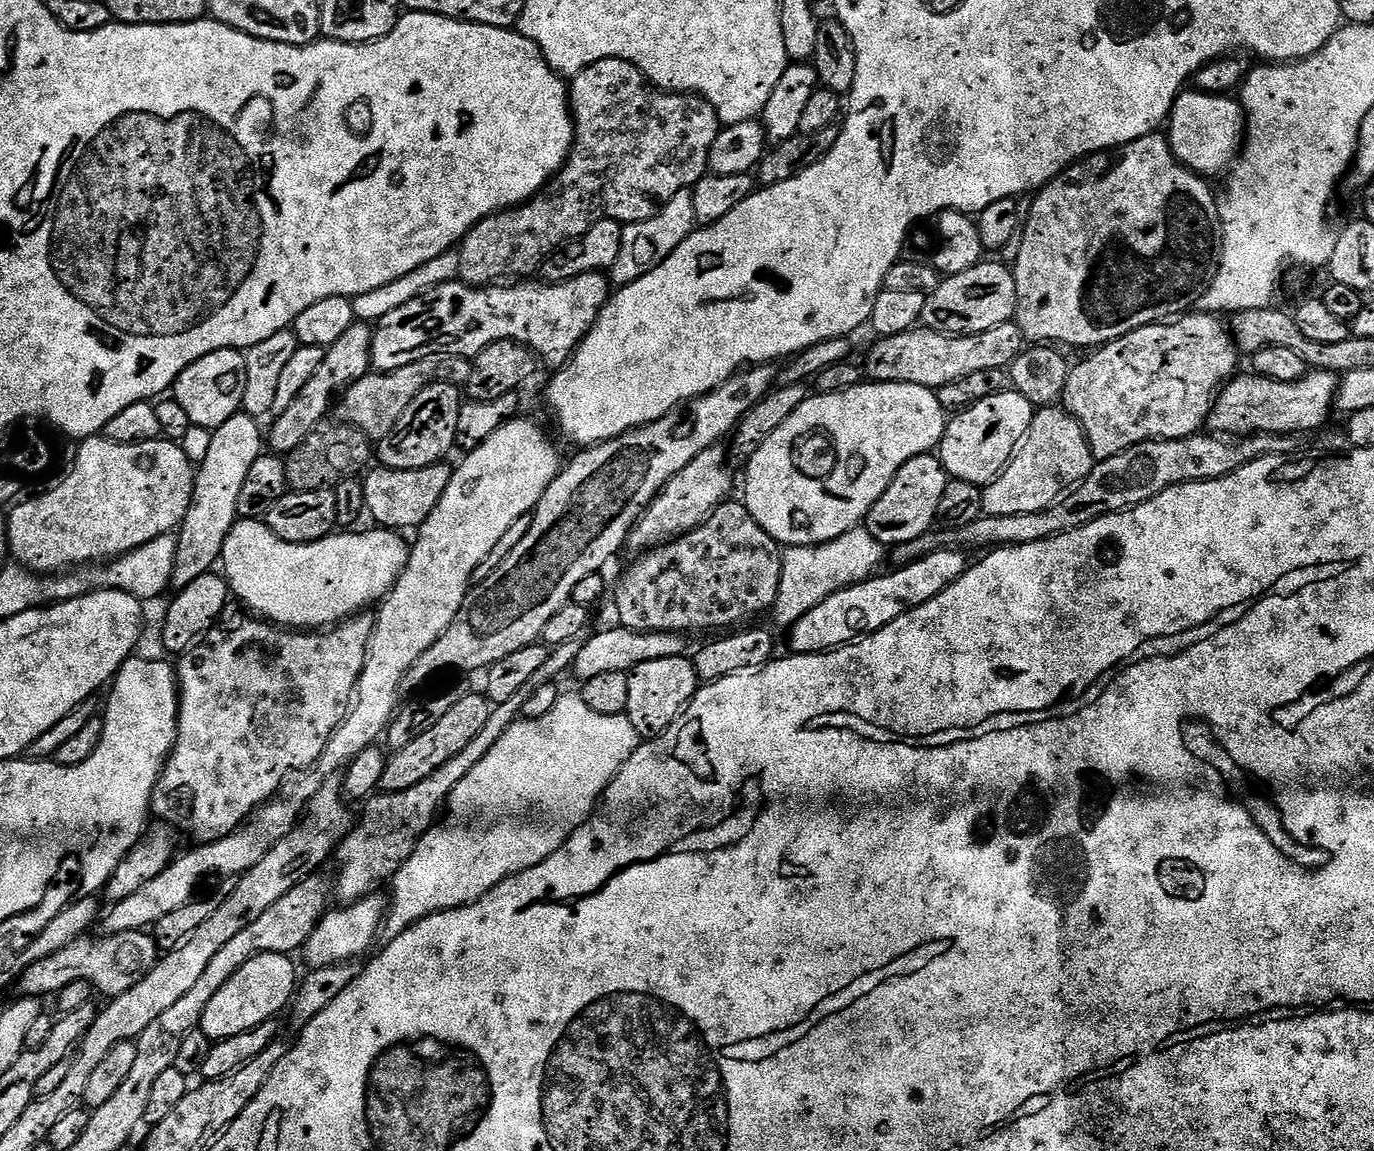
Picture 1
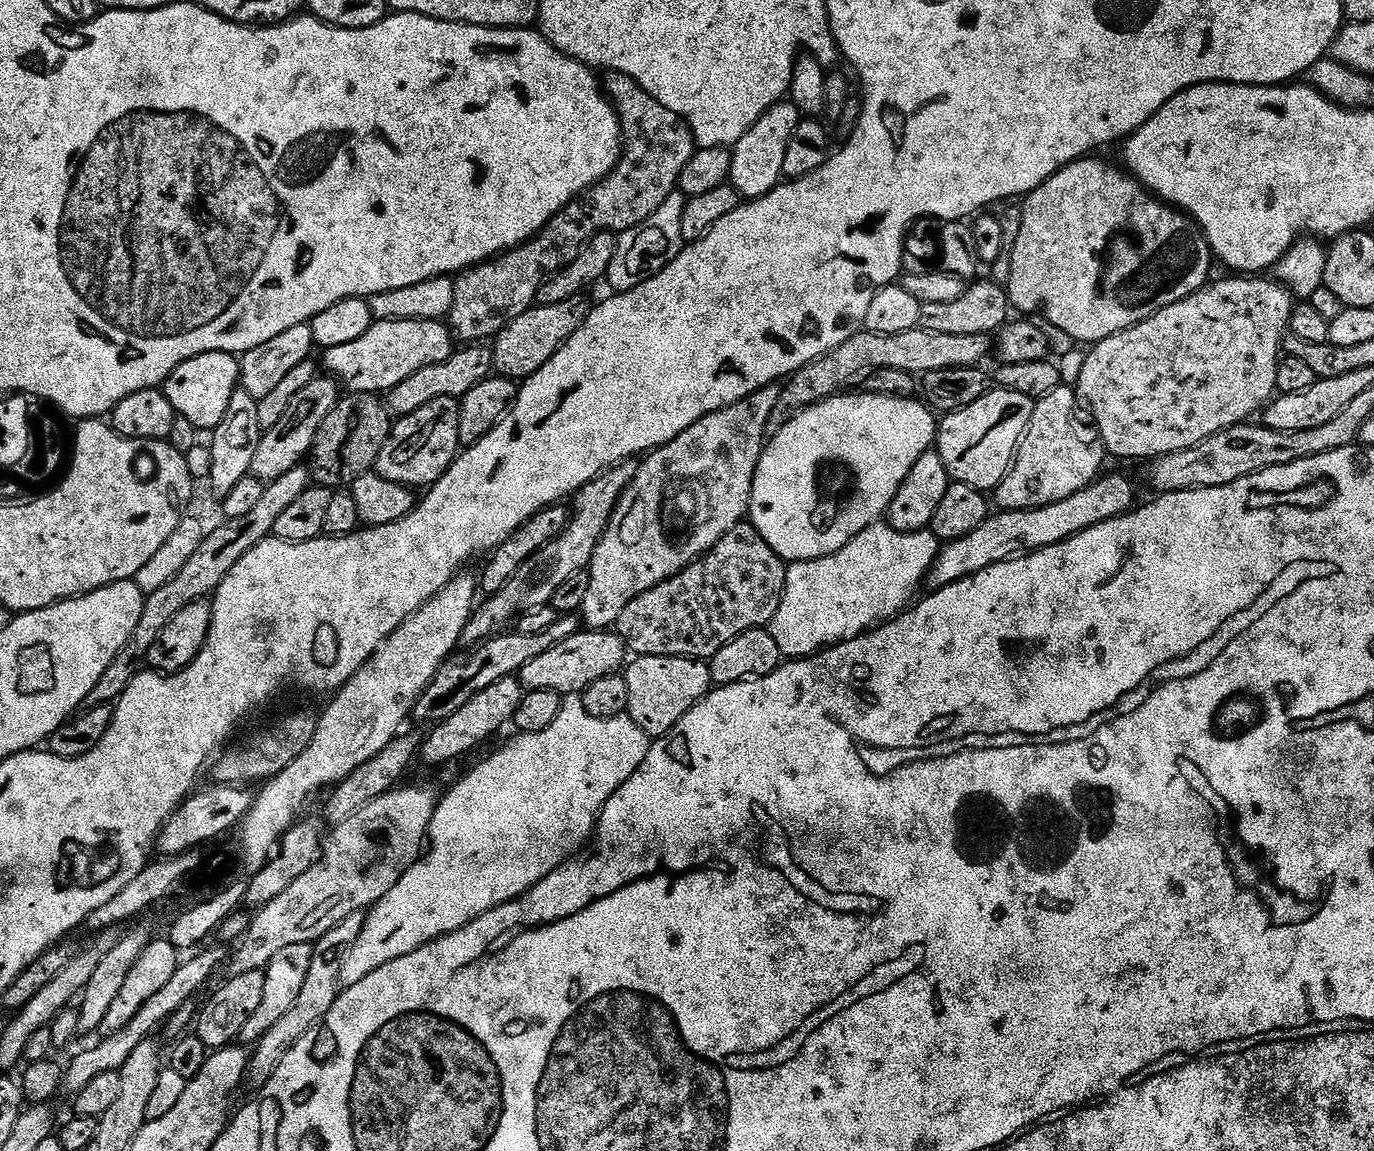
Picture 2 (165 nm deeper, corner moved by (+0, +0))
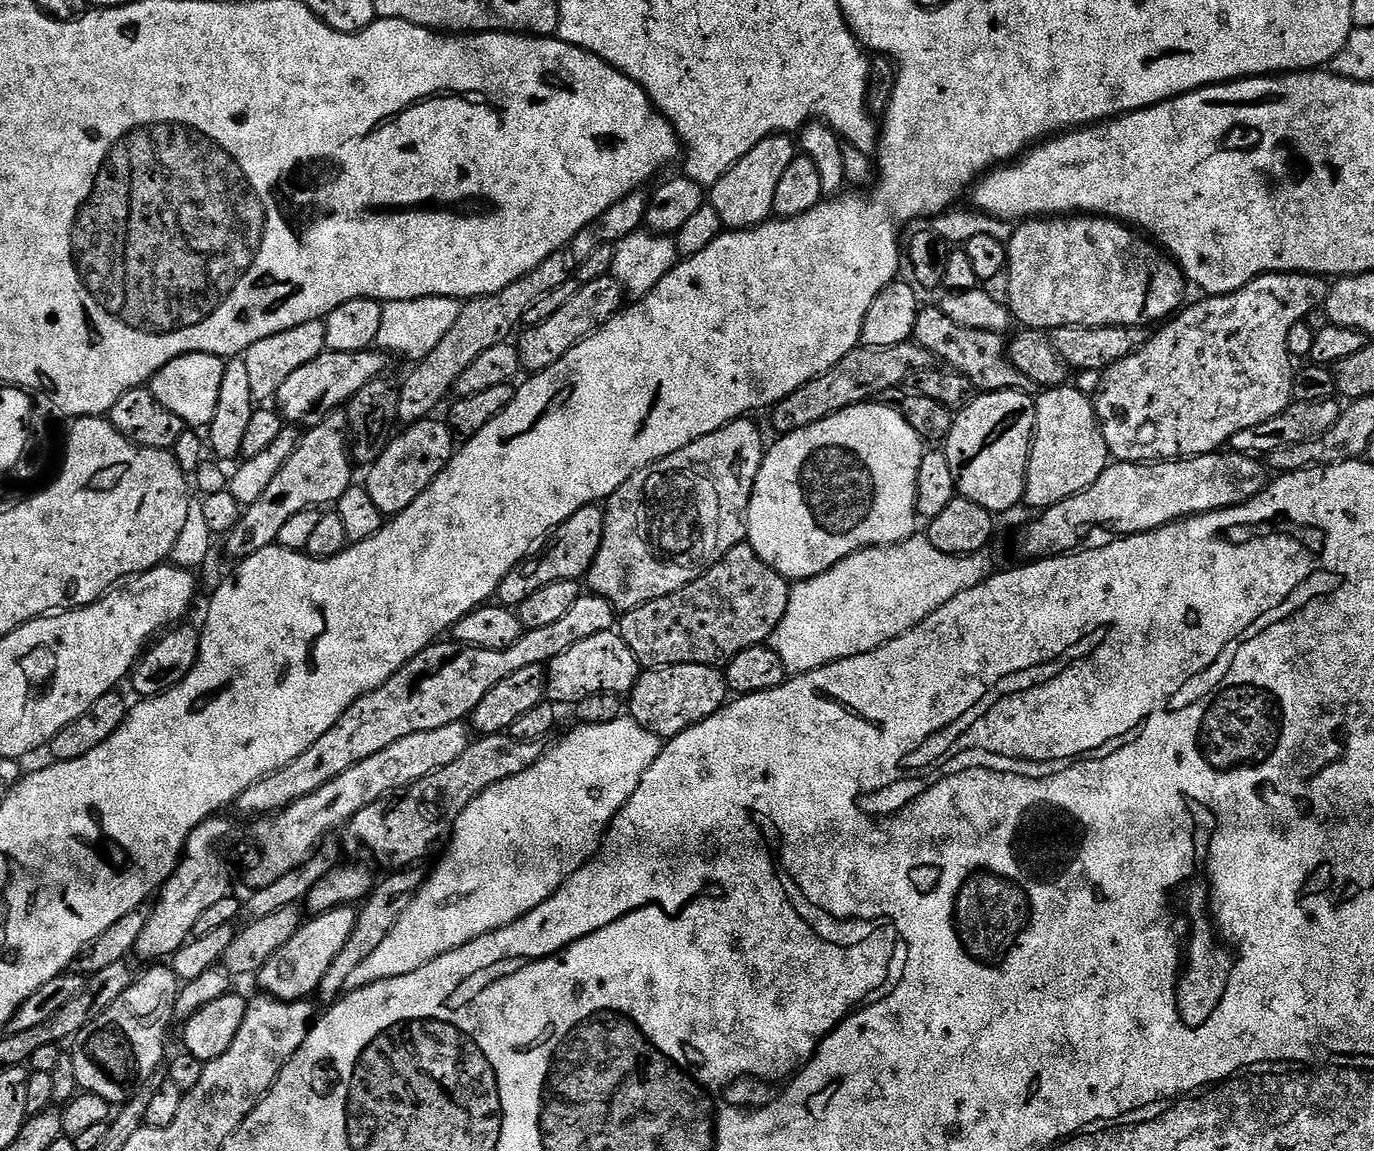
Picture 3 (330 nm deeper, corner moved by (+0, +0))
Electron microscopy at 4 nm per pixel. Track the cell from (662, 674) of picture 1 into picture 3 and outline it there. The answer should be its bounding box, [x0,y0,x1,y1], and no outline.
[626,664,729,742]

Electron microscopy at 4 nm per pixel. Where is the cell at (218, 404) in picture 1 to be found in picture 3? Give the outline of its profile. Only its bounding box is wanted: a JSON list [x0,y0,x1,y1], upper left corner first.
[150,352,225,430]

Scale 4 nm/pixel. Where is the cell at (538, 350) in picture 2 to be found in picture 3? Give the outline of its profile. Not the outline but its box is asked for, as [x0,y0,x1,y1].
[518,274,625,374]

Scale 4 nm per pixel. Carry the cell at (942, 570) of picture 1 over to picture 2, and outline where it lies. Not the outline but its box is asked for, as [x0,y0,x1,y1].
[927,474,1137,590]

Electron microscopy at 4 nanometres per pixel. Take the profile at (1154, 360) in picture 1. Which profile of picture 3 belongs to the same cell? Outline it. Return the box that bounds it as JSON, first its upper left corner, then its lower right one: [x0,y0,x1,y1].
[1094,272,1329,464]

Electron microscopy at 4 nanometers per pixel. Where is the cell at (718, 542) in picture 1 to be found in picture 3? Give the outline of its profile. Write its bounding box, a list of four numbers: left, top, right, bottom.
[618,542,789,669]

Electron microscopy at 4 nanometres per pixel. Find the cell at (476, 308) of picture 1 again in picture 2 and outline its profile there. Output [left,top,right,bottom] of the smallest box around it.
[322,320,454,394]

